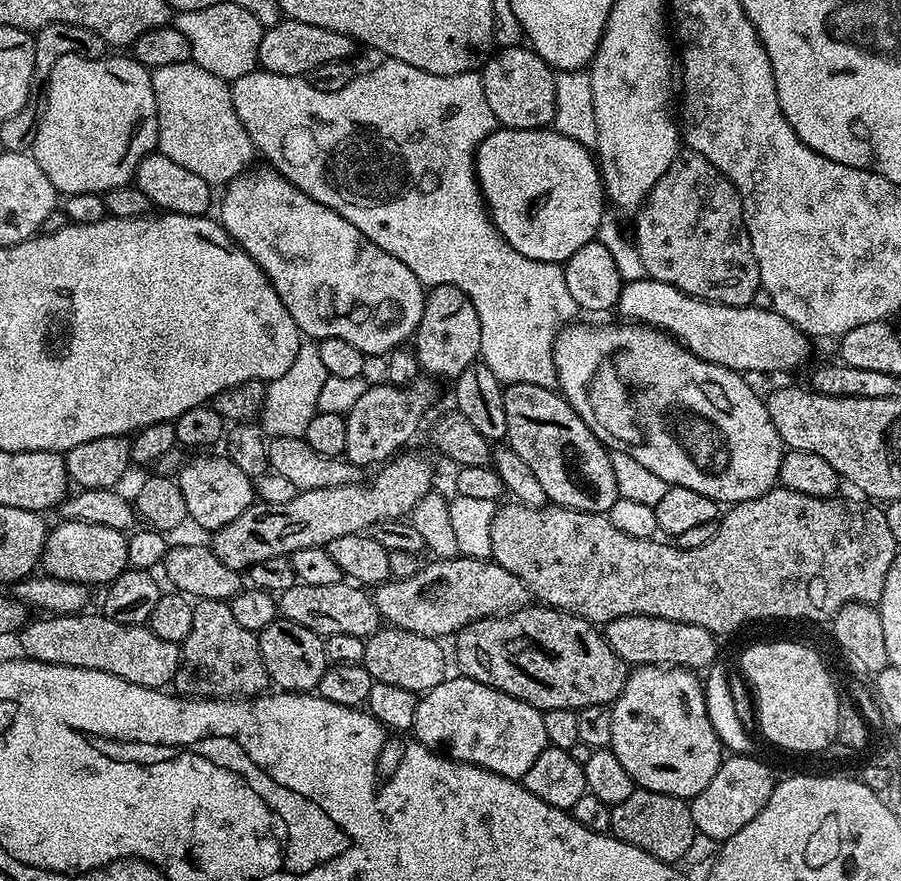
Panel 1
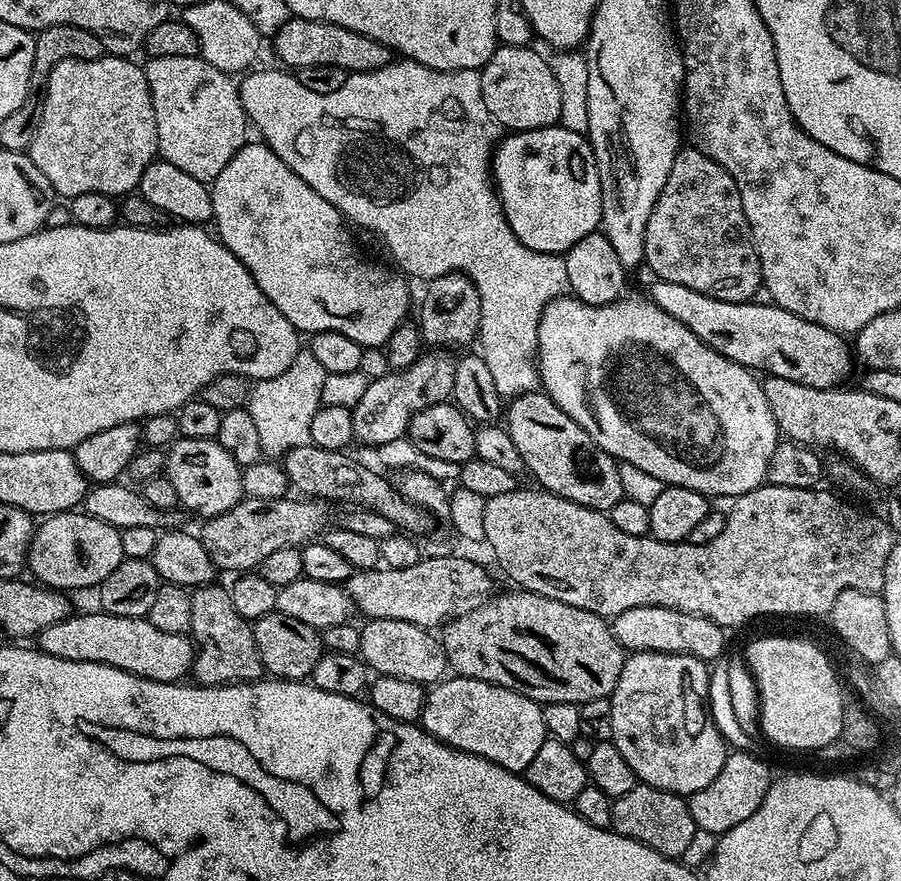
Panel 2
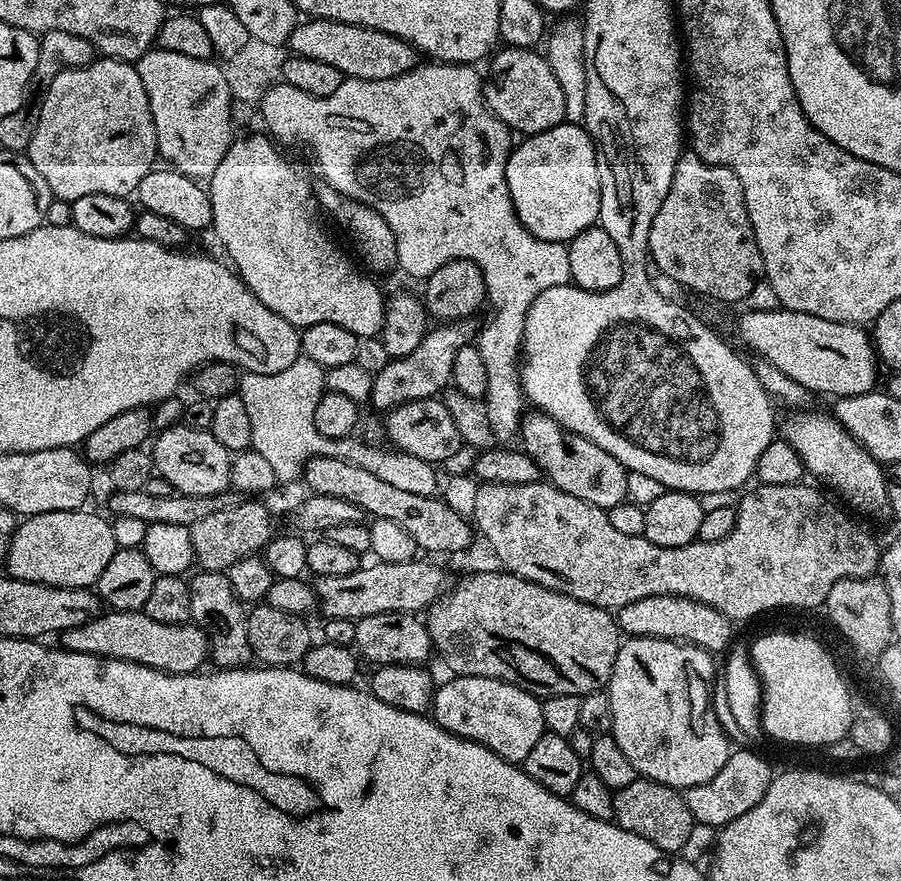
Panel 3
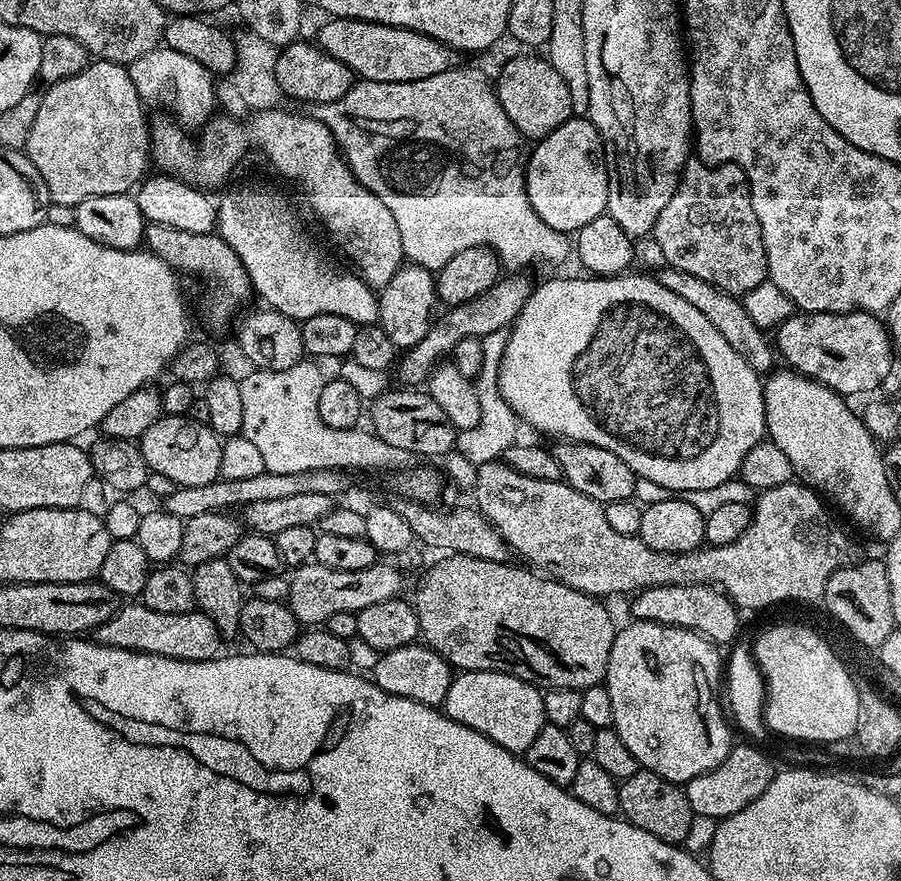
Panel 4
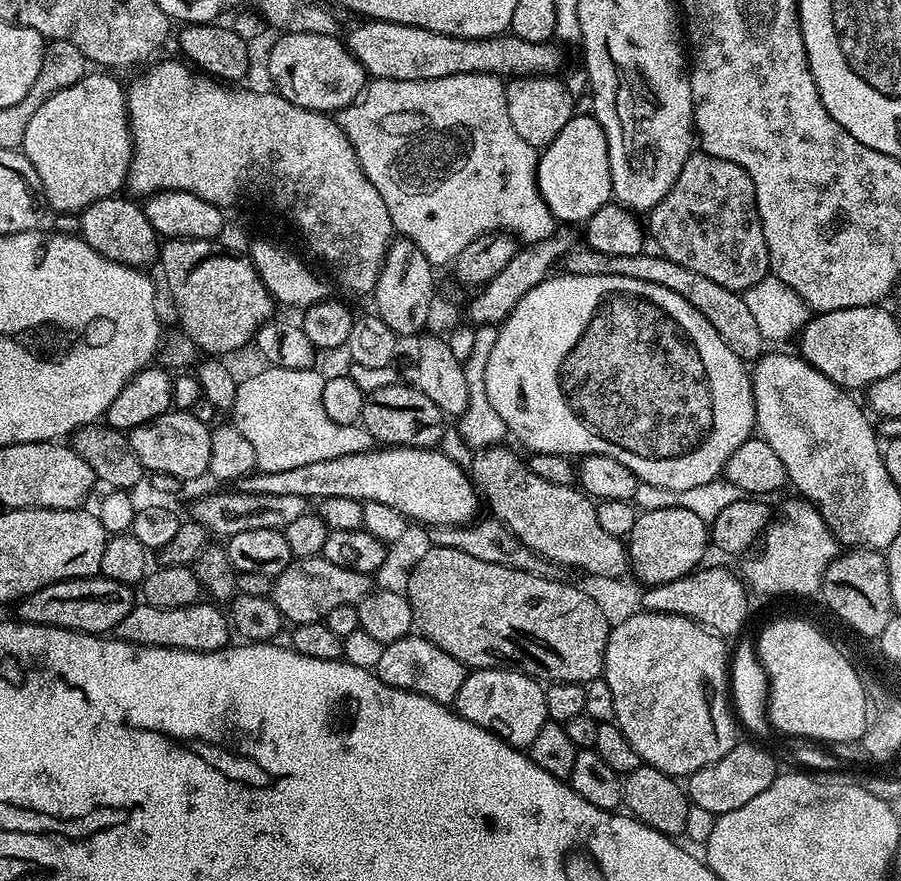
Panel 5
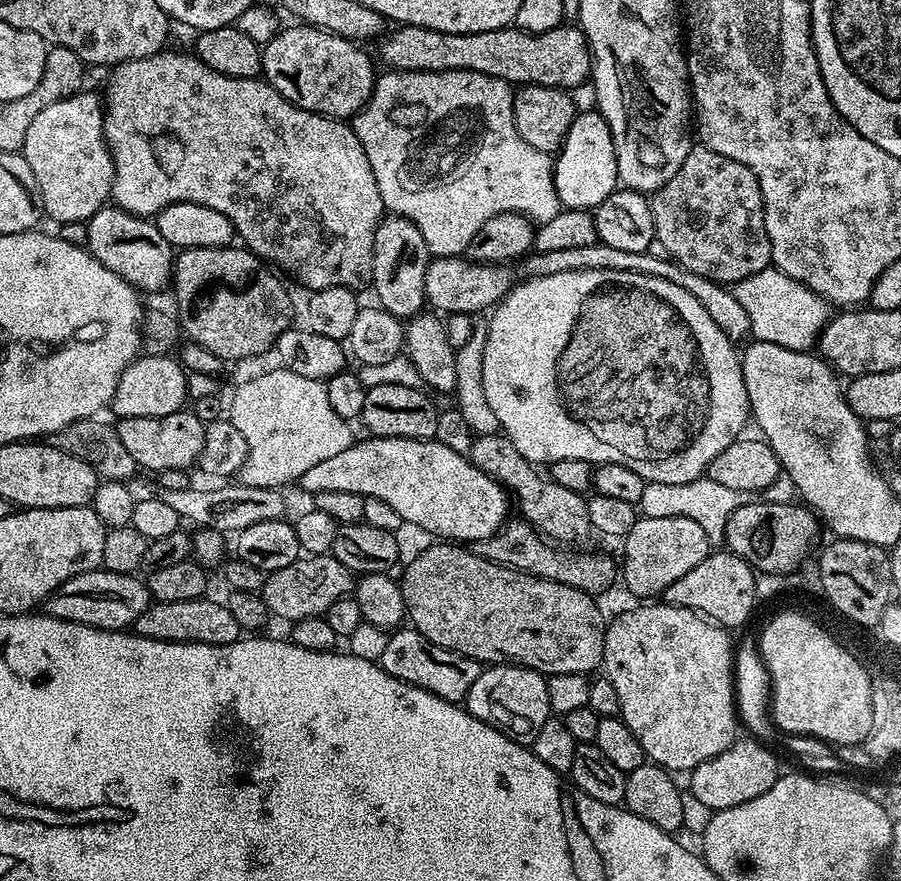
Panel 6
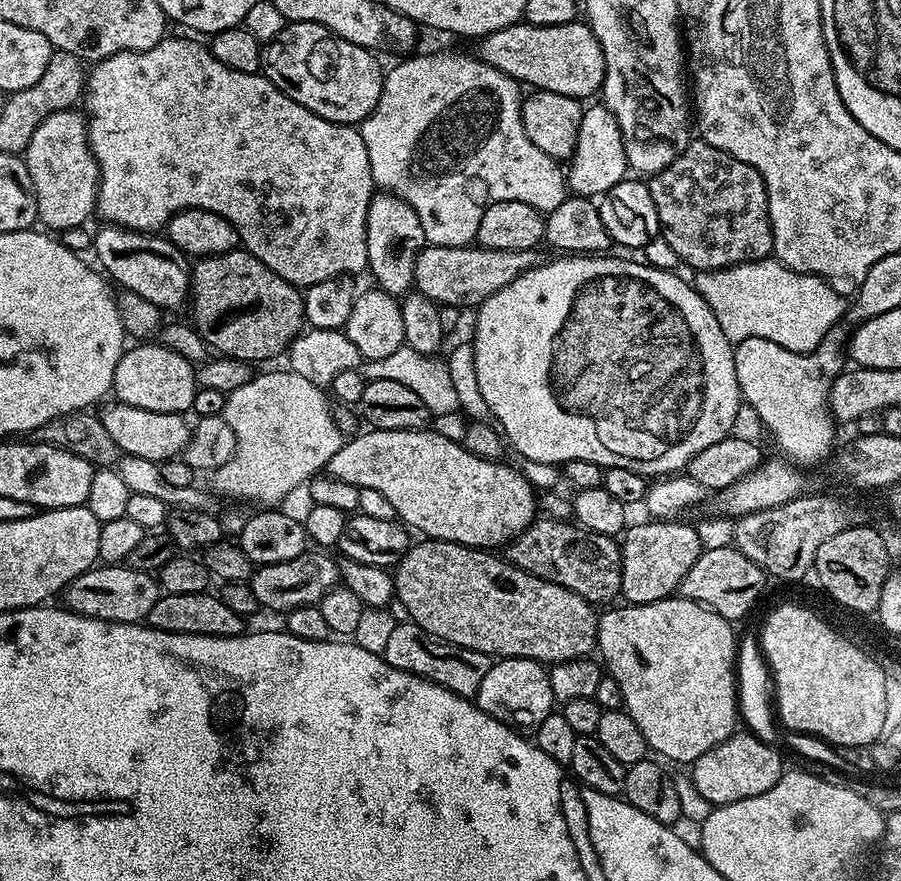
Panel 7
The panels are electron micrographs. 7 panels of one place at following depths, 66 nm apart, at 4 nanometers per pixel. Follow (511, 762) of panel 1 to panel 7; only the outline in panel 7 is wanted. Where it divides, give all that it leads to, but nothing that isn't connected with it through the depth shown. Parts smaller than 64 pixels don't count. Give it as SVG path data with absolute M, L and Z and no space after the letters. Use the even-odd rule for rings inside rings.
M509 656L497 659L486 678L482 678L474 703L495 720L517 730L535 730L554 711L548 668L530 658Z

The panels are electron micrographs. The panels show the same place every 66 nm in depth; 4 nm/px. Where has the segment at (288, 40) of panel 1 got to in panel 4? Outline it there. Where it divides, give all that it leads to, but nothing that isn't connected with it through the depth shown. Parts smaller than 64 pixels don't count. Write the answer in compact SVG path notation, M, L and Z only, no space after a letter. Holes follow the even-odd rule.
M350 18L325 19L325 24L321 26L320 33L314 37L315 43L330 58L338 58L342 66L351 70L353 77L370 82L418 82L422 78L432 78L434 74L442 74L451 68L461 67L462 56L455 48L446 46L434 38L430 38L421 32L406 30L398 26L389 24L379 24L369 20L351 20Z

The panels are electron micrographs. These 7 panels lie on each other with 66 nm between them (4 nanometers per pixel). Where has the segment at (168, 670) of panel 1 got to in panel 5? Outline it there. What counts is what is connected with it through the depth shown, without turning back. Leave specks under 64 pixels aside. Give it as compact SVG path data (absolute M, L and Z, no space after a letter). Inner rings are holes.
M140 602L118 622L114 629L117 640L125 640L131 644L142 646L158 646L159 648L177 648L187 652L217 652L229 647L228 632L230 636L230 620L223 607L215 603L197 602L181 608L159 608Z

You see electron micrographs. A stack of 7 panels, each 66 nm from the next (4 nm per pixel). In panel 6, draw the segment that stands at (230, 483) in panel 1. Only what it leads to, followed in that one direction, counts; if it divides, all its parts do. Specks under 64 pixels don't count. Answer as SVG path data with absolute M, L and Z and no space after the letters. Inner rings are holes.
M181 410L165 416L139 416L126 418L115 425L122 446L141 469L149 468L152 474L162 470L191 469L199 461L204 441L205 421L199 420L190 410Z

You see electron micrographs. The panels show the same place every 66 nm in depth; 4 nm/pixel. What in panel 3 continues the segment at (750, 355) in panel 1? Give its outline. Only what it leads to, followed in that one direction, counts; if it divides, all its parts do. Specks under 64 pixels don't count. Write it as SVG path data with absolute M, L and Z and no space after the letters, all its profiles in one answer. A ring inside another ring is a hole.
M783 306L771 312L748 310L745 313L736 324L745 346L756 356L766 358L770 366L778 366L788 380L803 385L809 393L821 392L824 396L839 398L866 394L877 387L876 349L871 335L861 325L826 322L826 318L791 312Z

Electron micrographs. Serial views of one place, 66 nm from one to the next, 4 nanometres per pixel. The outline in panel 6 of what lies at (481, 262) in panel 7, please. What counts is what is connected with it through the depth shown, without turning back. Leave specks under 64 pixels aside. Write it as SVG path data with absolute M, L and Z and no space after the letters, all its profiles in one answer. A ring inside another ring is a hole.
M602 243L590 246L577 246L571 250L533 251L523 259L525 277L545 276L546 274L566 274L570 270L622 270L634 274L646 274L654 278L662 278L666 282L674 282L676 288L681 288L689 296L698 298L698 302L706 310L708 318L716 323L716 328L722 330L729 340L733 342L747 341L752 331L752 323L746 315L746 310L738 302L735 293L725 285L714 282L710 278L702 278L690 270L681 268L675 260L665 258L663 255L655 256L655 251L631 252L630 250L617 250L614 246ZM463 255L429 259L428 269L424 275L426 282L424 299L427 307L440 314L454 315L489 311L503 300L505 294L514 286L516 277L514 278L510 269L509 265L503 264L479 264L477 260L469 260Z

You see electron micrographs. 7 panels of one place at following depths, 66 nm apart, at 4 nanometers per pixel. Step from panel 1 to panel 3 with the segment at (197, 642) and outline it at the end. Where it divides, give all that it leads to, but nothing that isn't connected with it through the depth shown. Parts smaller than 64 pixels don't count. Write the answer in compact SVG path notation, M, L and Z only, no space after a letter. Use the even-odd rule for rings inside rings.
M197 571L196 577L191 577L192 597L190 598L191 623L203 628L208 634L208 646L210 649L210 660L217 669L242 668L253 659L250 642L250 630L248 629L248 613L245 601L239 600L234 594L234 586L230 586L230 578L222 572Z

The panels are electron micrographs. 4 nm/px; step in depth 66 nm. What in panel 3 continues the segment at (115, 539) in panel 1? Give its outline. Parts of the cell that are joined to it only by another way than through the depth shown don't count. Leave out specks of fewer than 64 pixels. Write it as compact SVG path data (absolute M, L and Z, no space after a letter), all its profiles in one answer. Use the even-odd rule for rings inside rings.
M89 510L47 512L21 519L10 542L7 575L13 580L38 582L59 588L92 588L114 558L117 544L112 524Z

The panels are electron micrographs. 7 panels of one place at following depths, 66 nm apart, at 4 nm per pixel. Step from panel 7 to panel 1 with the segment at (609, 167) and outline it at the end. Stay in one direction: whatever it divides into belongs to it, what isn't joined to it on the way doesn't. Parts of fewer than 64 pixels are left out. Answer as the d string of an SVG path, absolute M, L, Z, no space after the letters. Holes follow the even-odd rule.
M497 127L485 140L476 148L476 181L480 184L480 195L484 197L484 206L488 210L488 216L492 224L518 250L518 254L524 254L526 258L534 258L534 262L550 262L551 264L563 265L564 261L570 258L570 254L575 254L577 250L582 250L590 241L596 239L596 231L606 214L606 197L604 194L604 181L600 179L600 169L593 153L587 148L583 148L572 138L566 138L561 132L547 128L506 128Z

